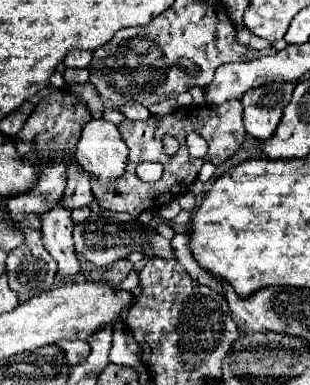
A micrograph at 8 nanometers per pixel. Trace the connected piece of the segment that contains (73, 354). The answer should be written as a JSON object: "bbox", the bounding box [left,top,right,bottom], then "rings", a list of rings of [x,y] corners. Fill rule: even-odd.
{"bbox":[57,340,89,366],"rings":[[[61,340],[57,346],[65,354],[65,364],[69,366],[75,366],[89,356],[89,344],[85,340]]]}

